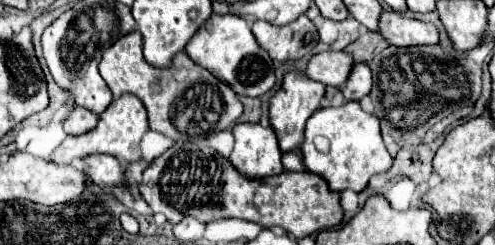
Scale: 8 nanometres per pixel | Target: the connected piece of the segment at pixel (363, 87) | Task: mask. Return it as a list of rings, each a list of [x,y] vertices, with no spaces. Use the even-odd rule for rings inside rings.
[[[355,63],[347,81],[341,85],[341,93],[347,101],[359,101],[371,91],[371,69],[365,63]]]

